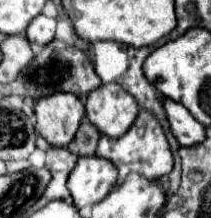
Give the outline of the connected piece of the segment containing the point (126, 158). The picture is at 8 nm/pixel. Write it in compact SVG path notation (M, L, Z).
M140 109L140 115L136 117L132 127L122 137L116 137L116 139L114 137L102 137L98 143L96 155L104 157L116 165L118 183L122 183L128 173L138 173L138 175L144 175L146 179L158 179L162 173L170 173L172 163L174 163L172 149L170 149L170 143L166 139L162 125L146 109Z

